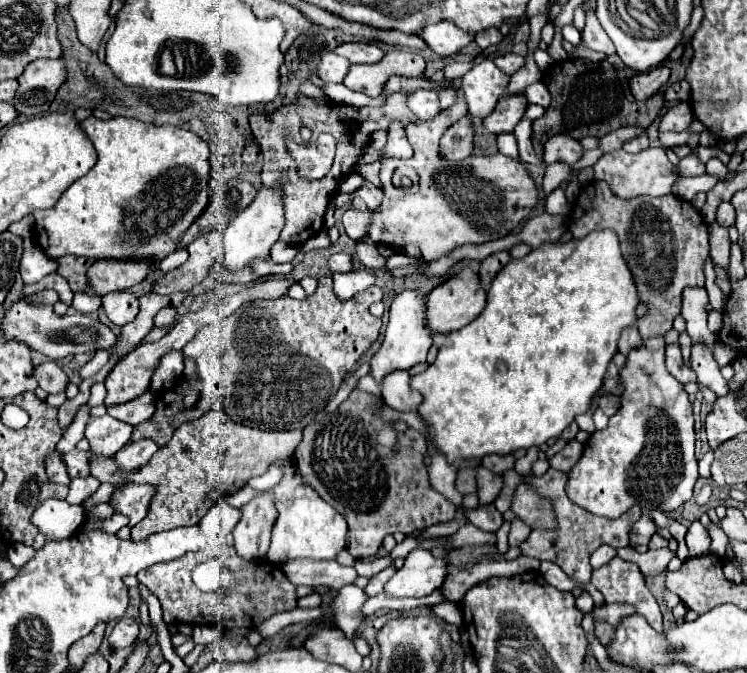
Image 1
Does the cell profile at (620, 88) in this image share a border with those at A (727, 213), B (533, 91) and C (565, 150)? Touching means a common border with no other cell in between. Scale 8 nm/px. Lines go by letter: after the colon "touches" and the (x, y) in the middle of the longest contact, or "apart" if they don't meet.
A: apart
B: touches (548, 91)
C: touches (554, 135)

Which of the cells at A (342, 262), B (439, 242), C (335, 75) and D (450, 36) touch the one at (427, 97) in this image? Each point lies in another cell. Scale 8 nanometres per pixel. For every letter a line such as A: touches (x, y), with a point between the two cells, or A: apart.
A: apart
B: touches (432, 118)
C: apart
D: apart

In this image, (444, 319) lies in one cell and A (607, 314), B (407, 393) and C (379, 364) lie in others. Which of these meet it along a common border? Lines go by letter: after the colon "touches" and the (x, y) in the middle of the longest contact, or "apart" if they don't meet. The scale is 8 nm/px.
A: touches (470, 322)
B: apart
C: touches (425, 319)

